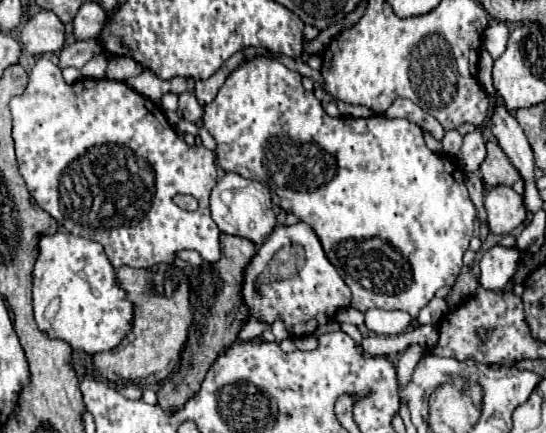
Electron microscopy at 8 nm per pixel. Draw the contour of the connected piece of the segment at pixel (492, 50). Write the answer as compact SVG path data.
M494 23L484 33L484 47L492 55L494 61L504 53L506 41L508 41L508 27L506 27L506 23Z

